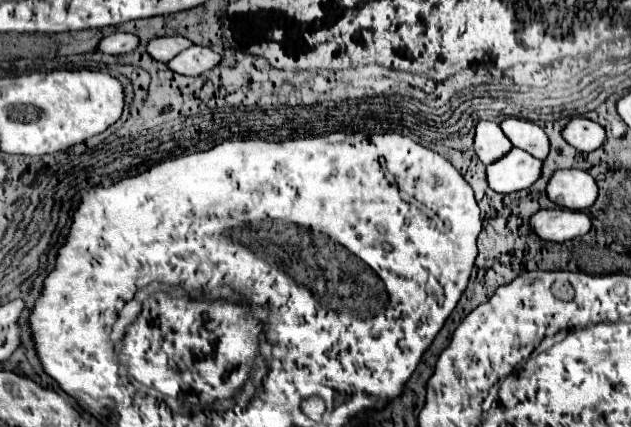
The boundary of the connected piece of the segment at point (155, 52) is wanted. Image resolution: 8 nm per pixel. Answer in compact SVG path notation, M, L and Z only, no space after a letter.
M158 37L158 39L150 39L146 45L146 51L152 59L156 61L170 61L172 57L176 57L180 51L188 49L192 43L184 37Z

